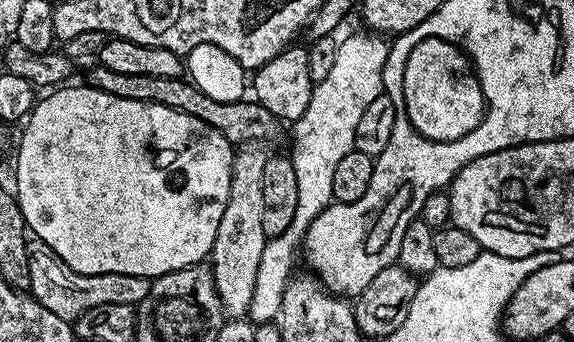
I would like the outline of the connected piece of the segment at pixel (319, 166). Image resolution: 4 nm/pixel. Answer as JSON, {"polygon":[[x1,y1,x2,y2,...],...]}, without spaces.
{"polygon":[[380,33,364,34,349,35,338,42,333,68,327,72,327,77,323,77,323,81,316,83,303,117,292,124,291,158,295,165,295,181,299,184,299,205,295,205,295,217,291,225,287,225,283,233,265,241,248,313,248,318,254,319,254,324,271,323,280,316,283,293,294,274,293,262,299,259,307,229,311,221,315,221,315,217,319,217,319,213,323,213,323,209,334,202,331,184,335,177,335,165,339,165,340,159,347,157,347,153,354,151,355,129,363,112,367,110,367,105,371,105,371,101,375,101,375,97,383,94,383,69,387,65,391,43]]}

